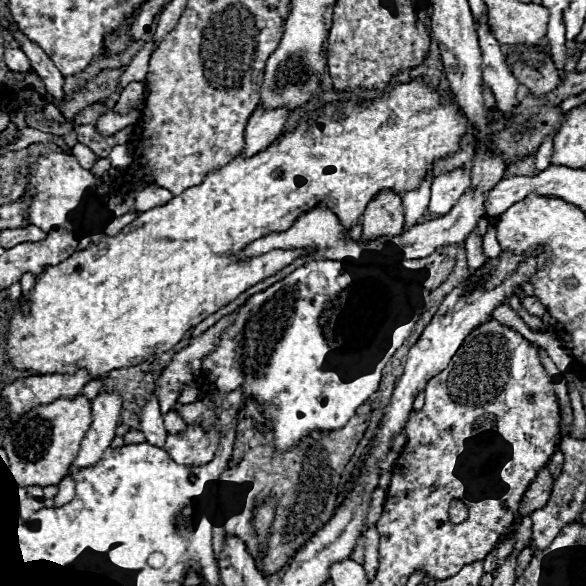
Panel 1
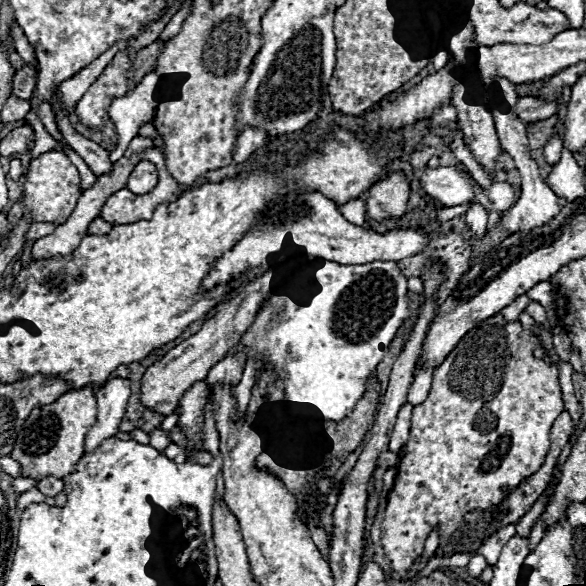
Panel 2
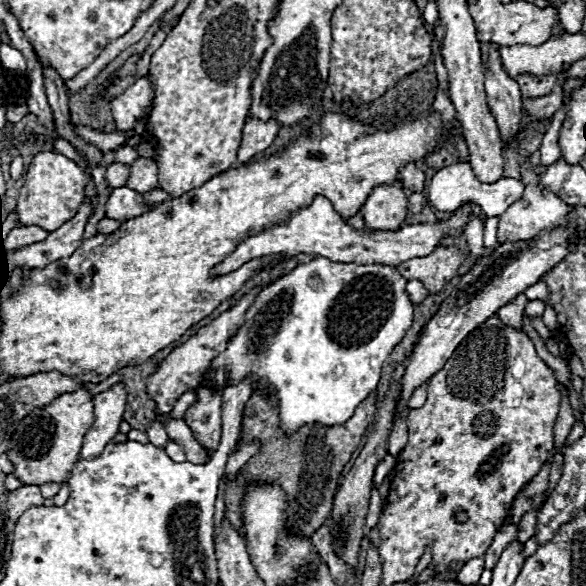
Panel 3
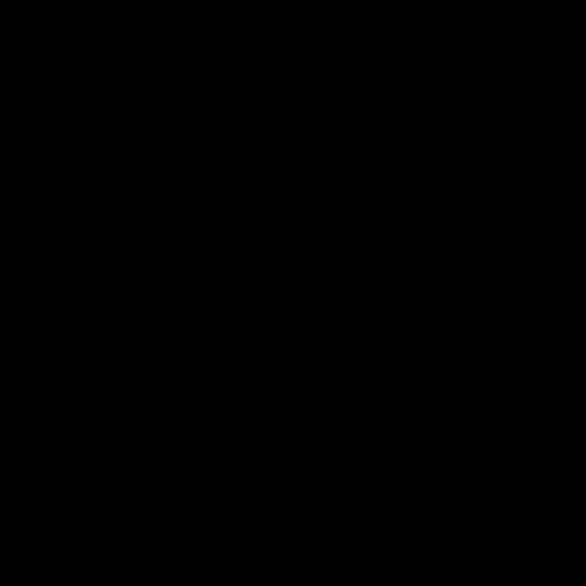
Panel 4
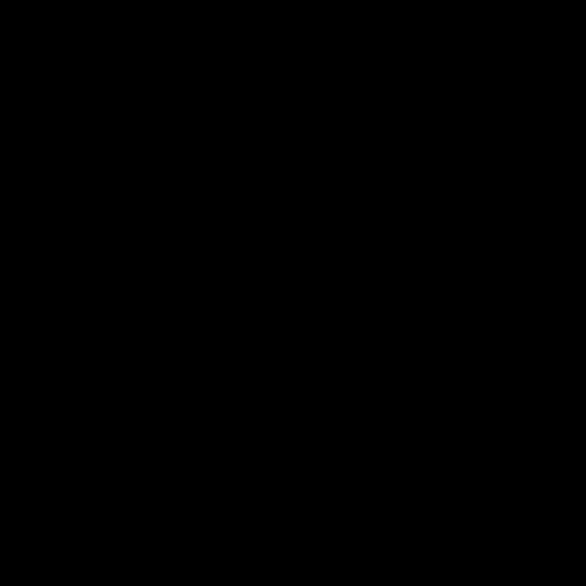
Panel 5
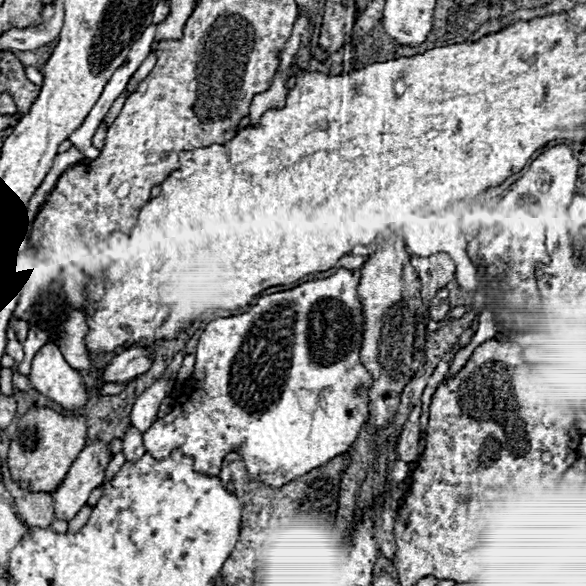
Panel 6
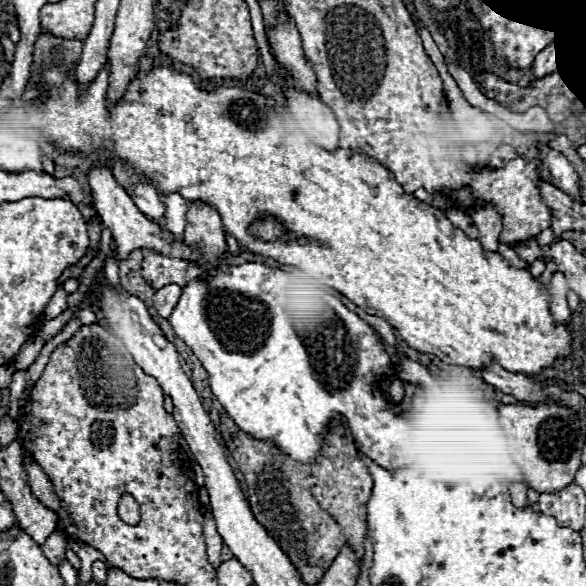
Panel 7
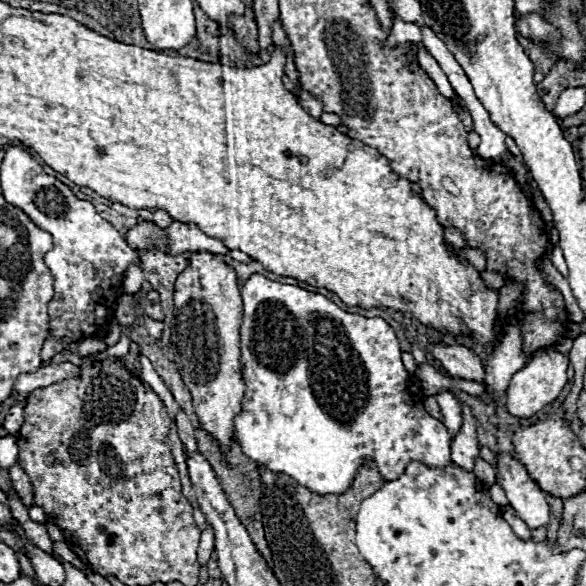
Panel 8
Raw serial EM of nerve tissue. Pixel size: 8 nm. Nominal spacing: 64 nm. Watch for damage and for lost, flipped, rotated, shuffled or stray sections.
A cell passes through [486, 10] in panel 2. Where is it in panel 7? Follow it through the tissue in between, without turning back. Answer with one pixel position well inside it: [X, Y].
[71, 19]

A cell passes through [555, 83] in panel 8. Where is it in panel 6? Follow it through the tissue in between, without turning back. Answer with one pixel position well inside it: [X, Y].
[0, 72]

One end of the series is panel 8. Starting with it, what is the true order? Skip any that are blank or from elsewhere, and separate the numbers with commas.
8, 6, 7, 1, 3, 2

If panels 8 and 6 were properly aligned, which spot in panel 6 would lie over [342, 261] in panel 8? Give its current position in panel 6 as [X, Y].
[254, 258]

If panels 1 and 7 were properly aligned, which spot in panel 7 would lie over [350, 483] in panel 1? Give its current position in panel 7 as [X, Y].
[235, 483]

